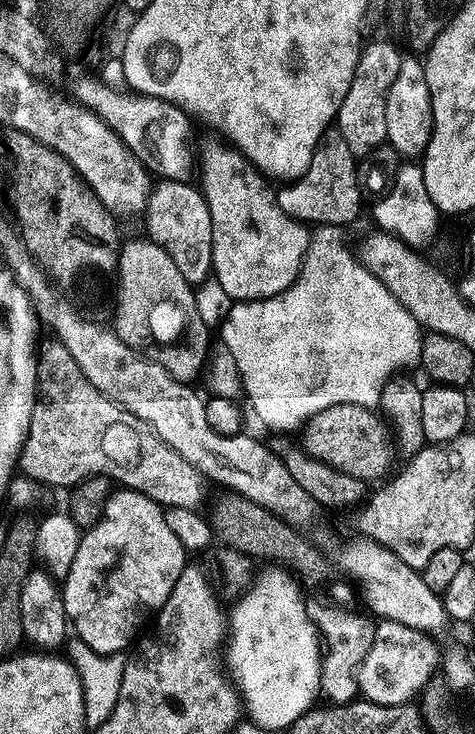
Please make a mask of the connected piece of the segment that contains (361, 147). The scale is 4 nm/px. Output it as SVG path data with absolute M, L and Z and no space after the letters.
M372 40L363 45L360 51L360 61L354 70L354 78L350 82L350 90L346 90L346 98L342 98L342 106L340 112L336 115L335 123L338 130L344 138L346 144L350 146L350 150L358 158L368 155L370 150L374 150L380 144L387 141L386 126L386 102L387 92L394 83L394 78L398 77L399 64L402 59L402 52L399 52L394 45L388 40Z

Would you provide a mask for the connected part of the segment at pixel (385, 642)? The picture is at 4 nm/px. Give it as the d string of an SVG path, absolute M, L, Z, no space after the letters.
M397 620L379 621L376 624L374 642L356 674L359 695L372 704L382 706L407 704L415 699L433 679L434 670L440 664L438 648L430 640L433 639L429 635L403 626Z

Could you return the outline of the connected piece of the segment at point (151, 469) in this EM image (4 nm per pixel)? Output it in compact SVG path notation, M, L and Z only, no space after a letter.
M48 338L44 345L39 345L38 359L36 362L36 400L32 403L32 421L28 427L28 436L24 440L24 448L20 451L18 459L18 468L23 475L30 480L35 481L37 485L53 484L56 488L68 488L83 485L84 480L88 480L91 476L109 476L112 480L117 480L117 485L123 486L125 489L133 492L141 492L143 496L148 496L156 503L157 506L164 508L194 508L199 509L200 499L204 496L204 484L199 470L194 466L190 466L190 462L186 462L186 458L182 458L182 454L178 454L170 446L166 446L166 442L162 442L162 438L158 438L158 434L146 422L142 422L134 414L130 414L120 404L115 404L108 396L103 396L94 386L90 386L88 376L82 374L82 370L78 370L78 362L74 362L74 358L70 358L70 350L66 350L66 346L62 346L62 342L55 338Z

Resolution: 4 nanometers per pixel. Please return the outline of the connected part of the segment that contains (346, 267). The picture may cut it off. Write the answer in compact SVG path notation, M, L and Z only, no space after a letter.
M338 224L319 225L319 227L317 227L315 231L311 233L310 243L308 245L308 253L304 255L304 265L300 268L299 278L296 279L295 282L292 283L289 288L287 288L287 290L278 293L277 296L252 298L233 303L232 309L230 310L230 314L227 317L225 317L222 325L220 325L220 327L218 328L218 333L220 333L221 338L224 339L222 340L222 347L228 351L228 359L230 361L231 367L234 369L235 375L236 372L238 375L240 375L240 384L242 387L244 387L245 394L248 395L249 405L247 404L247 407L250 409L250 412L250 407L252 407L253 414L256 415L257 418L260 419L266 427L273 428L271 430L273 433L288 434L293 431L291 428L299 428L299 430L303 429L305 425L308 424L309 420L312 419L312 417L318 415L320 411L324 411L328 407L338 406L342 403L352 403L357 404L358 406L375 409L377 405L379 405L380 395L382 394L382 386L384 385L384 383L387 382L388 379L391 378L391 376L395 375L399 370L408 370L408 367L410 367L411 364L413 364L413 366L419 365L420 351L422 350L422 346L424 345L420 323L418 323L414 319L414 317L411 316L411 314L406 310L406 306L402 306L402 302L398 302L398 298L394 298L394 294L390 294L390 290L386 290L386 286L382 281L380 281L380 279L378 279L374 274L370 274L370 270L368 268L365 268L363 263L361 263L361 261L357 259L356 256L355 258L352 257L352 248L350 245L348 245L348 240L346 237L344 237L344 232L345 229Z

